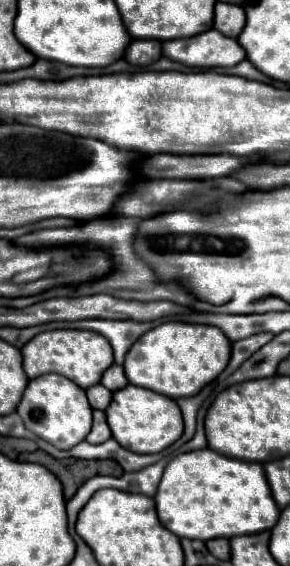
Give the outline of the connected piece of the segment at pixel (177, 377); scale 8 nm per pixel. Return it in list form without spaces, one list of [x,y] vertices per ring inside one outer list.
[[[171,320],[147,330],[147,334],[131,346],[125,356],[125,374],[131,384],[177,400],[195,396],[203,386],[215,380],[225,370],[229,356],[231,342],[217,326]]]

